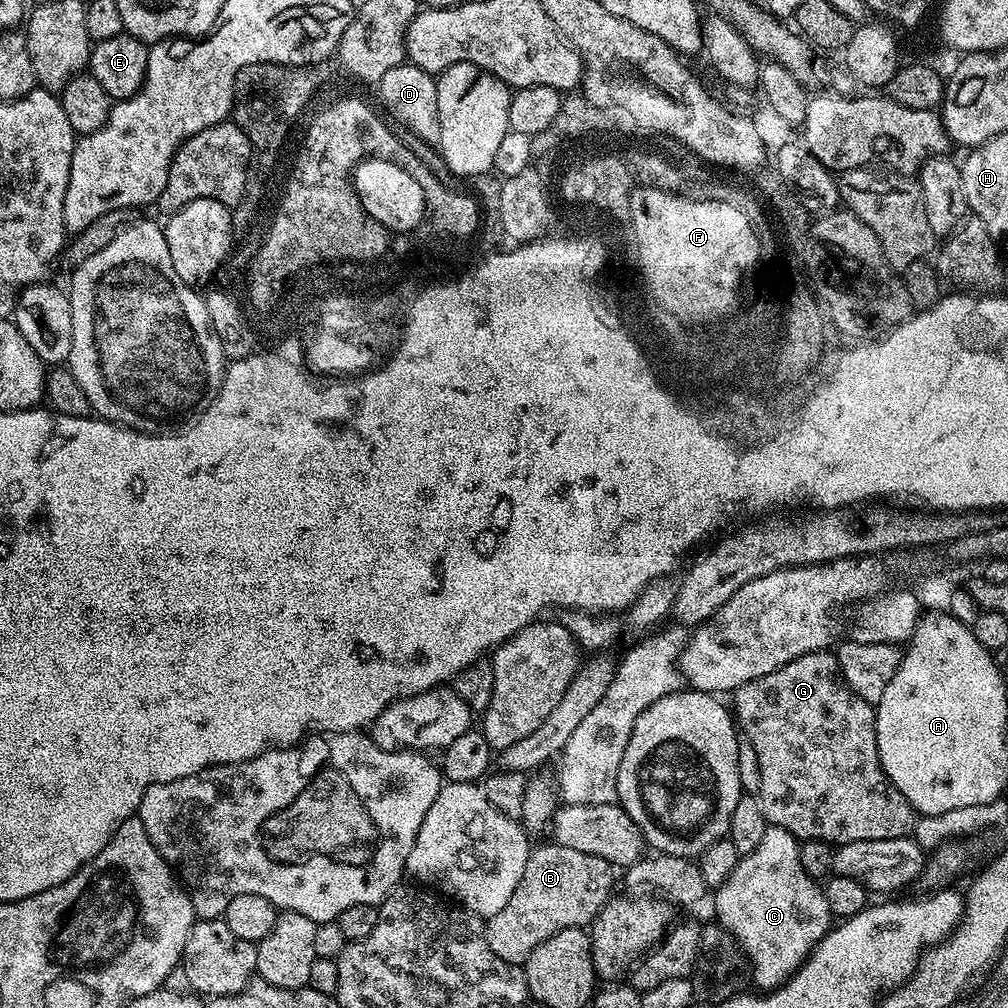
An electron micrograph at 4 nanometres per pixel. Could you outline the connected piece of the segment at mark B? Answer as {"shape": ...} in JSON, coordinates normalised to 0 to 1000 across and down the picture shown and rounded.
{"shape":[[[551,835],[543,836],[525,844],[518,875],[510,879],[506,895],[502,895],[494,907],[483,910],[480,919],[486,942],[507,956],[519,957],[530,938],[542,935],[542,931],[554,927],[554,923],[586,918],[608,888],[607,880],[613,877],[612,862],[601,851],[577,847],[577,843]]]}

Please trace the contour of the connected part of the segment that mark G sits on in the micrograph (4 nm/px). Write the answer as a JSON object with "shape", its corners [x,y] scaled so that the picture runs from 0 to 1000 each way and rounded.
{"shape":[[[818,645],[796,649],[792,653],[780,657],[780,661],[776,661],[756,673],[748,673],[744,677],[740,677],[736,682],[730,684],[728,693],[730,693],[728,710],[732,715],[733,725],[737,727],[740,734],[740,729],[742,729],[742,734],[746,737],[746,746],[750,749],[750,762],[754,765],[752,793],[756,800],[756,808],[762,813],[765,820],[780,823],[784,827],[788,827],[790,832],[795,835],[800,833],[817,833],[820,837],[826,839],[847,835],[848,833],[882,833],[883,831],[904,830],[906,828],[906,821],[911,813],[911,807],[905,801],[904,796],[881,775],[881,770],[877,766],[877,761],[871,748],[871,736],[869,735],[868,701],[861,698],[840,682],[833,669],[832,658],[824,646]]]}

